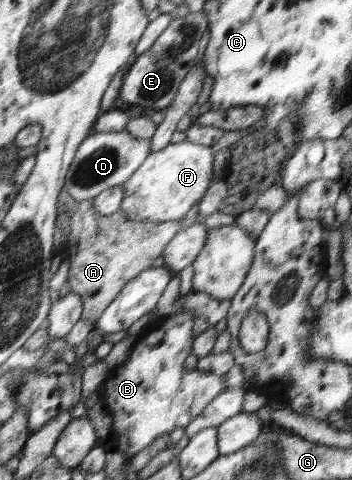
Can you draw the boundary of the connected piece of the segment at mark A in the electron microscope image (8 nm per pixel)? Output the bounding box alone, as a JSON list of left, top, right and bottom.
[61,192,185,325]

